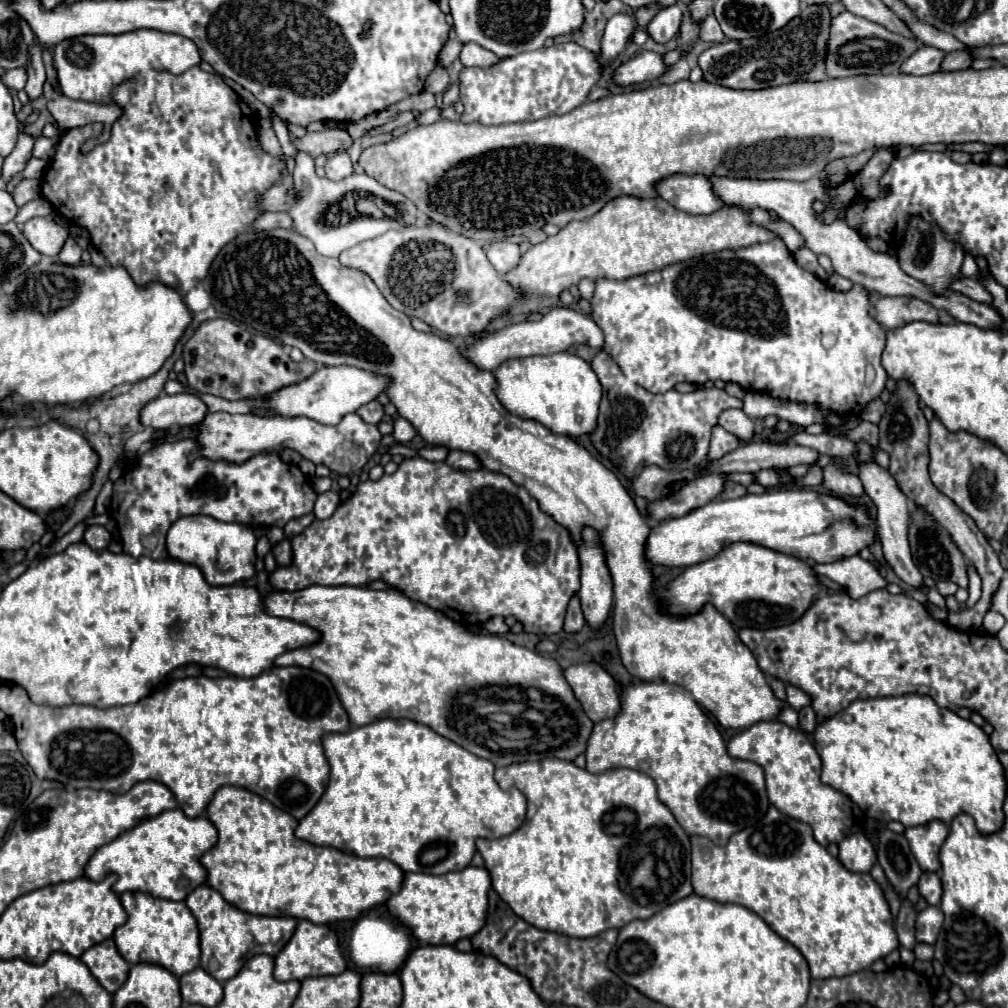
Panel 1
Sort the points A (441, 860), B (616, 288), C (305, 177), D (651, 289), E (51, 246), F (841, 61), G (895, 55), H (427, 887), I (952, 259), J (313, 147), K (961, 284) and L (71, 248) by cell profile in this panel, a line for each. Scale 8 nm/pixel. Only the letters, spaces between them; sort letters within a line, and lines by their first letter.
A
B D
C
E
F G
H
I
J
K
L

